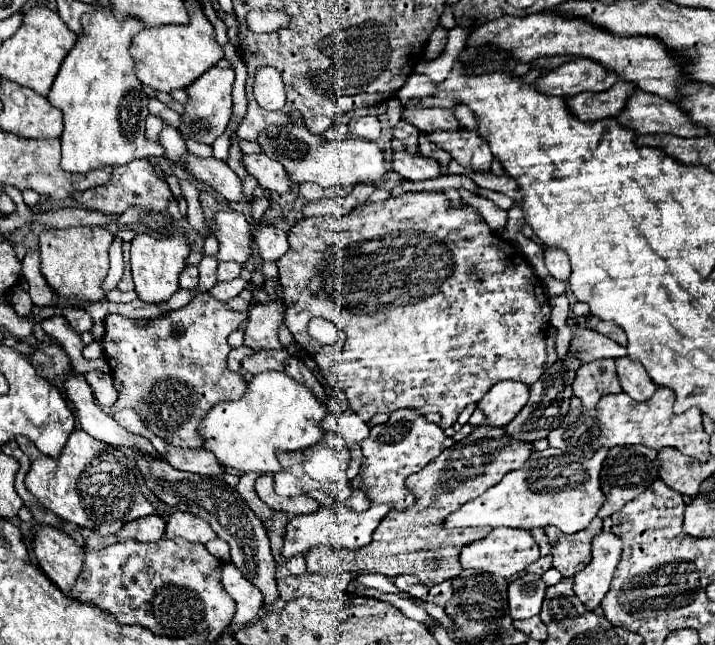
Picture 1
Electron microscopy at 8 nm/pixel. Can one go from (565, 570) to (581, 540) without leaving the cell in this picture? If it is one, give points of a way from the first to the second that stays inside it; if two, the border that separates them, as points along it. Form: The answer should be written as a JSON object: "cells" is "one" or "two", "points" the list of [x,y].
{"cells":"one","points":[[574,554]]}

